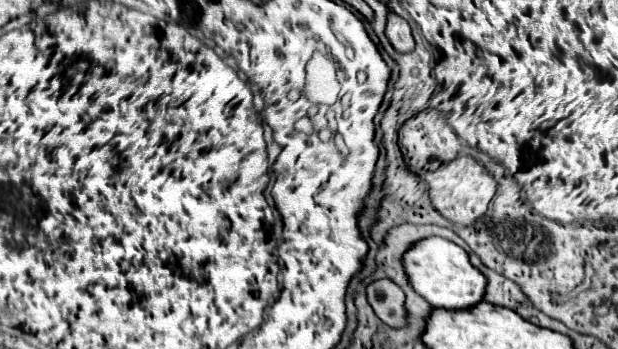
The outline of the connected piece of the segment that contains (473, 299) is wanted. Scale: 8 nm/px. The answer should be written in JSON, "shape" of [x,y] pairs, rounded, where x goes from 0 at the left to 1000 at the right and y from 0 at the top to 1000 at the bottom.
{"shape":[[[689,679],[670,696],[650,736],[650,765],[660,794],[660,811],[699,880],[751,885],[780,862],[786,799],[773,771],[761,759],[754,719],[738,696],[715,679]]]}

